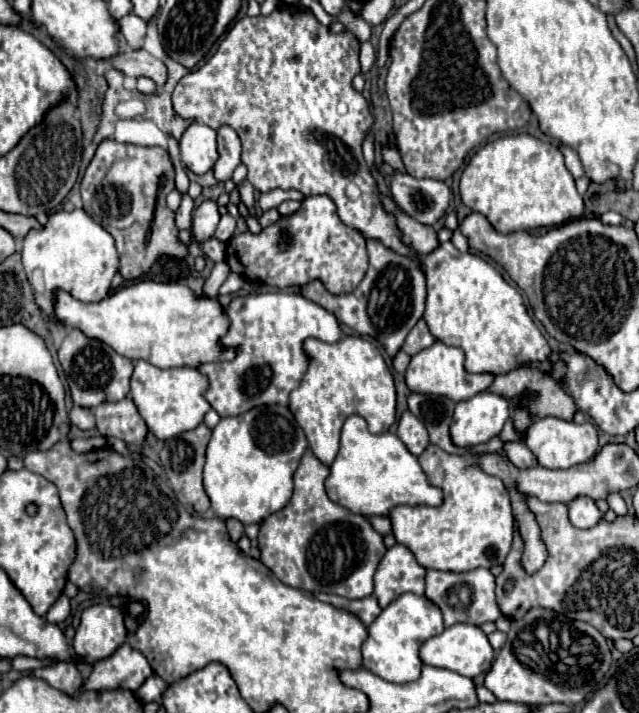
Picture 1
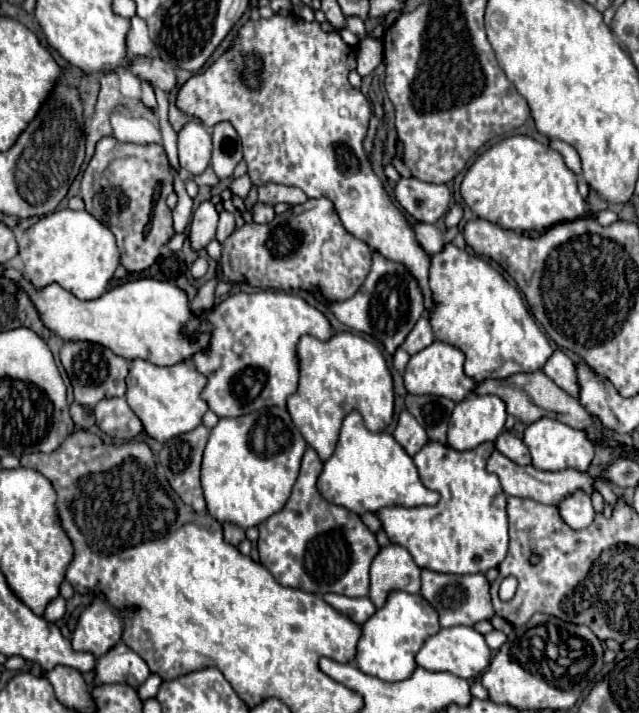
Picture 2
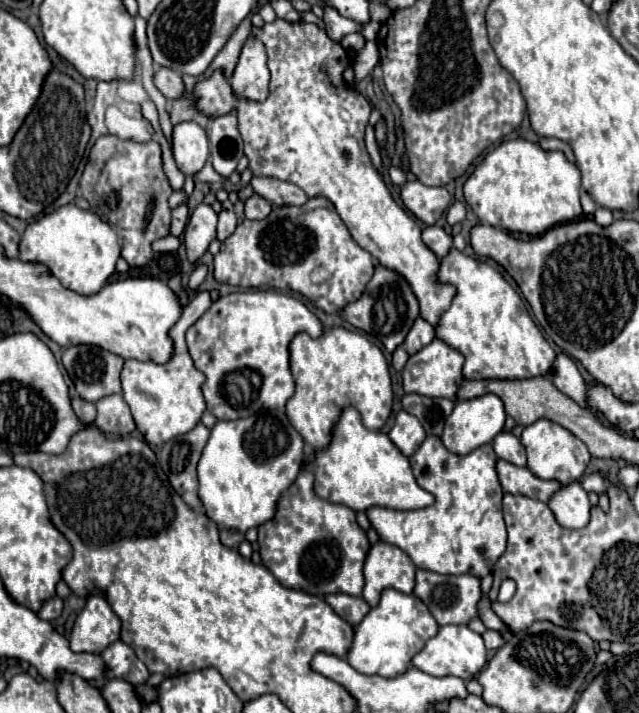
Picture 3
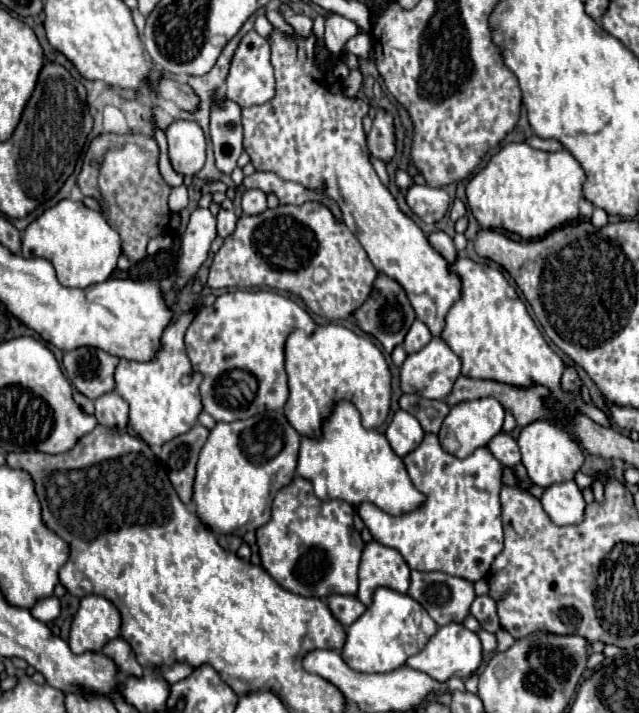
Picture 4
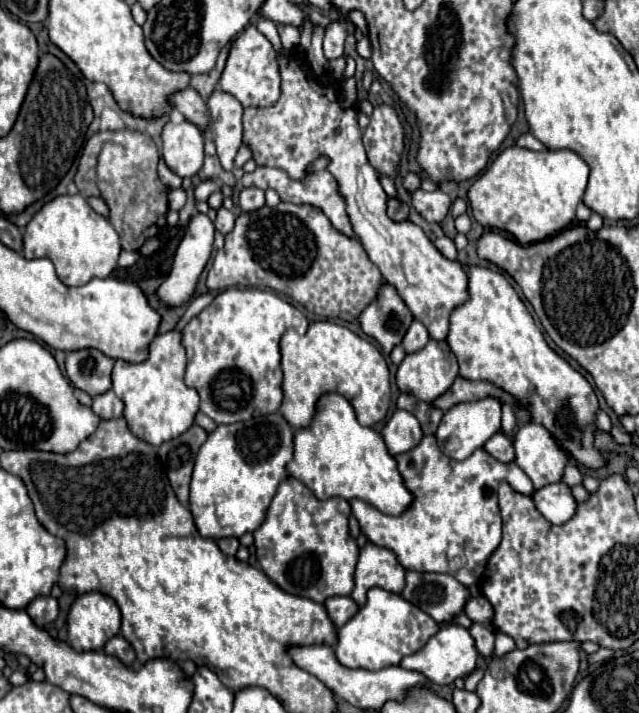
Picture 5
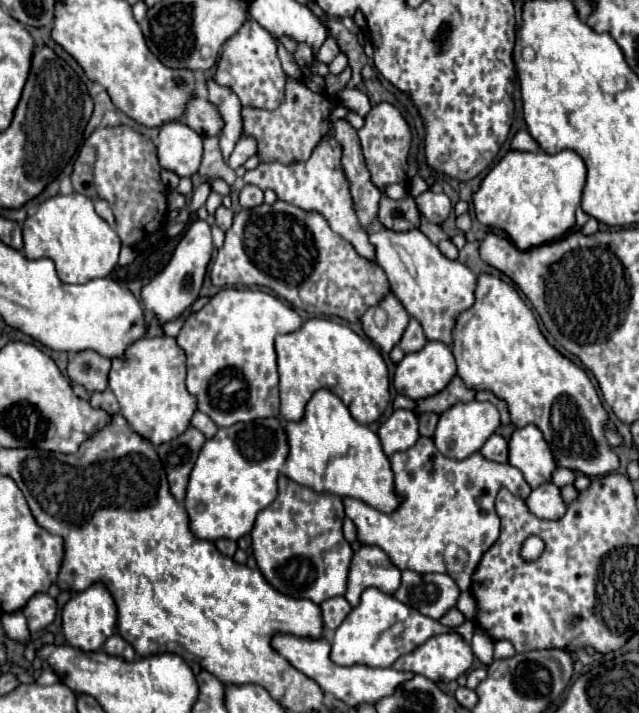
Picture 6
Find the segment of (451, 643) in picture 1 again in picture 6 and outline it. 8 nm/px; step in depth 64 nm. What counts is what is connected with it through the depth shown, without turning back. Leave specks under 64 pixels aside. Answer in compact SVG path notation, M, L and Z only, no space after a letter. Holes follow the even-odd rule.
M444 632L426 640L416 652L400 656L396 670L422 674L432 682L452 682L472 668L474 654L470 644L458 632Z

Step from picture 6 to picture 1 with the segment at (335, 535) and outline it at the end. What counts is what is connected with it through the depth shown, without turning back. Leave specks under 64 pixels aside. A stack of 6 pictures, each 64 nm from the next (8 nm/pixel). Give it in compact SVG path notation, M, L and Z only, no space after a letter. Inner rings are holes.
M306 450L298 470L294 472L294 494L290 502L260 524L260 560L286 586L360 600L372 596L372 590L364 590L364 586L376 574L376 568L386 552L386 544L382 534L372 528L368 518L348 512L348 508L328 498L324 488L328 476L330 468L324 466L310 450ZM340 550L344 554L342 570Z

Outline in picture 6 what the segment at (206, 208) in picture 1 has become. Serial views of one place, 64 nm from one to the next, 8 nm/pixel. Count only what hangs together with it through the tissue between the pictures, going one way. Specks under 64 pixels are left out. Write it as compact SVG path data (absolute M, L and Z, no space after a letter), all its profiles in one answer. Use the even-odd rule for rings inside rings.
M194 220L186 234L182 236L180 244L176 246L168 266L164 272L160 272L150 284L142 288L142 304L148 314L156 314L160 322L170 322L176 320L184 310L192 306L192 302L198 298L198 292L204 282L204 274L208 268L208 262L212 258L212 234L210 234L210 224L206 220Z

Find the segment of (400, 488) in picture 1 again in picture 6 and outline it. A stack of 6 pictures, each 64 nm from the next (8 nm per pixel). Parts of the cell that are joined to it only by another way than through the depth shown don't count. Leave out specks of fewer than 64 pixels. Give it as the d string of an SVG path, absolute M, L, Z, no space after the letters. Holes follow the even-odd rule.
M330 390L316 392L308 402L304 420L288 422L286 432L290 454L282 474L288 478L318 494L358 498L384 514L392 514L402 504L404 498L396 492L392 464L382 450L378 434L356 422L348 406Z

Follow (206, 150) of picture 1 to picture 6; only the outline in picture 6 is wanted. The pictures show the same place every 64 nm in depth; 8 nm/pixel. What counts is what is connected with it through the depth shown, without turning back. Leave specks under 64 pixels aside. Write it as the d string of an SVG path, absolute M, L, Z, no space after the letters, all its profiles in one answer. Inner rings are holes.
M166 122L160 128L158 160L166 170L182 176L198 172L202 162L202 136L182 122Z

